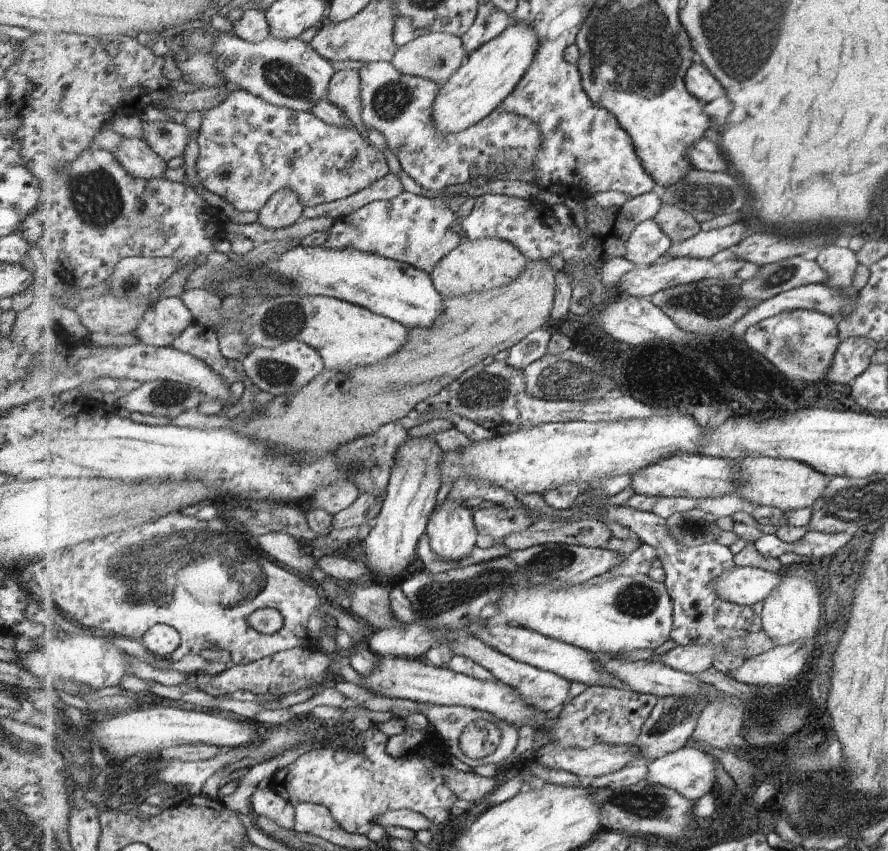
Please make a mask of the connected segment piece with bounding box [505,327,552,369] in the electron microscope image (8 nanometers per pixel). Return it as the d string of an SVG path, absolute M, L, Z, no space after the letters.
M545 327L531 332L527 338L508 350L508 357L505 361L509 366L513 366L513 368L526 369L536 360L547 355L551 334L552 332L547 331L547 329L545 330Z

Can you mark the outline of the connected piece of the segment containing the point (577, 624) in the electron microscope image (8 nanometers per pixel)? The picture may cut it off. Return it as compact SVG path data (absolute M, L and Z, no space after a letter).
M643 573L635 576L617 576L611 580L601 580L595 577L592 580L559 587L545 586L513 586L503 590L499 600L499 614L503 614L509 624L517 623L517 627L530 628L547 638L556 638L561 642L584 648L585 650L608 654L621 654L632 650L649 648L655 650L671 640L673 632L673 602L663 582L653 580L650 575Z

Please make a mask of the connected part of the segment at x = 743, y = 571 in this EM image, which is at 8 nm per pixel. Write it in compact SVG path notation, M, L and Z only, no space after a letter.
M735 566L713 580L717 594L735 604L753 606L765 601L783 582L784 573L774 573L759 567Z

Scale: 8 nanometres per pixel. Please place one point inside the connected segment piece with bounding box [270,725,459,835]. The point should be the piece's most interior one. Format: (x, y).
(356, 785)

